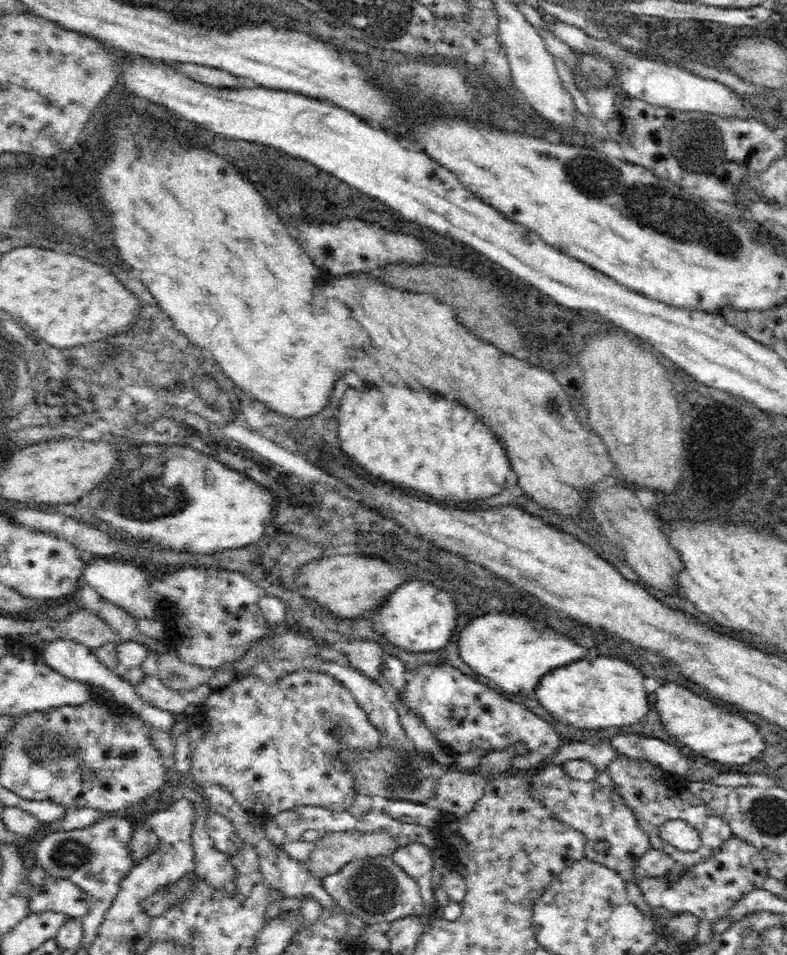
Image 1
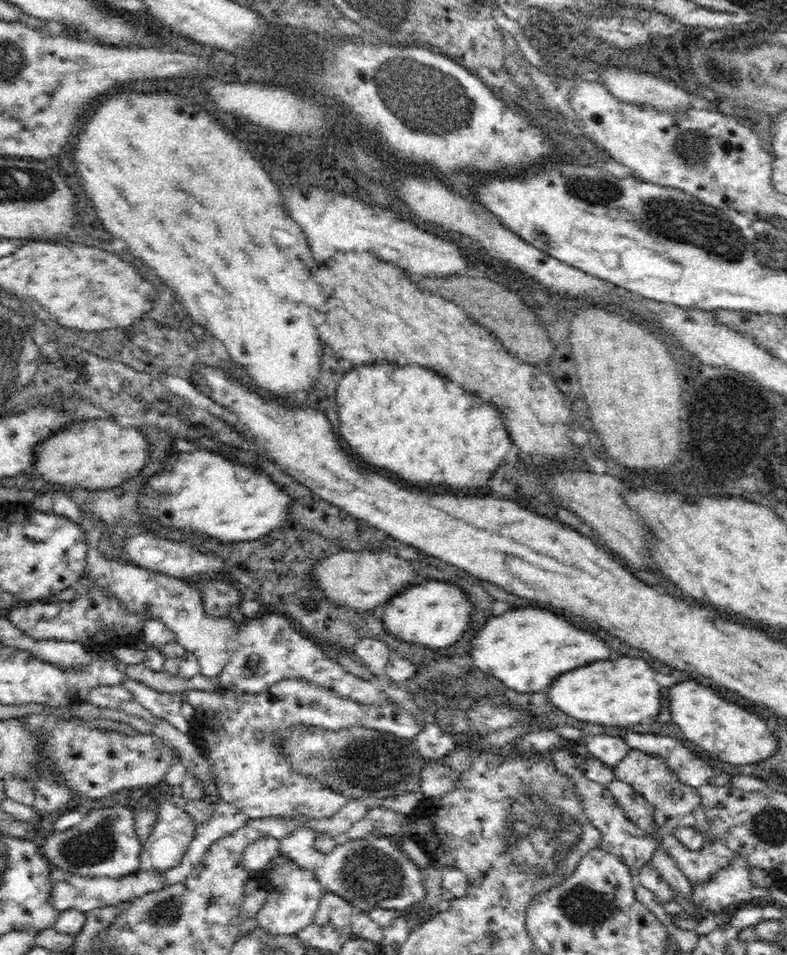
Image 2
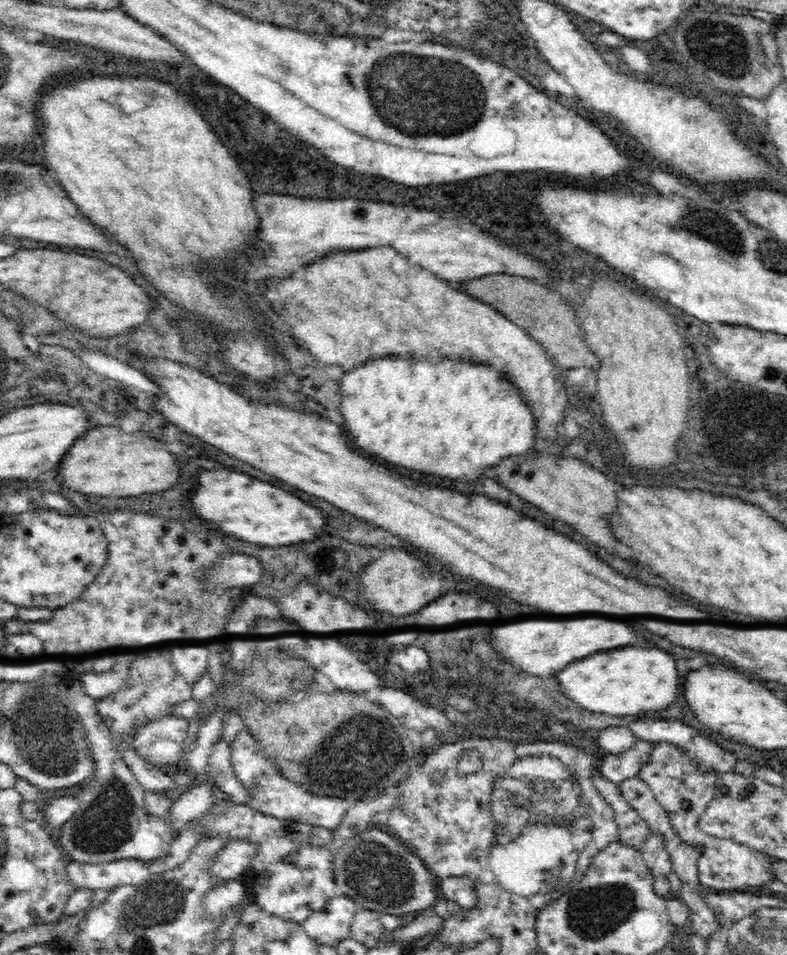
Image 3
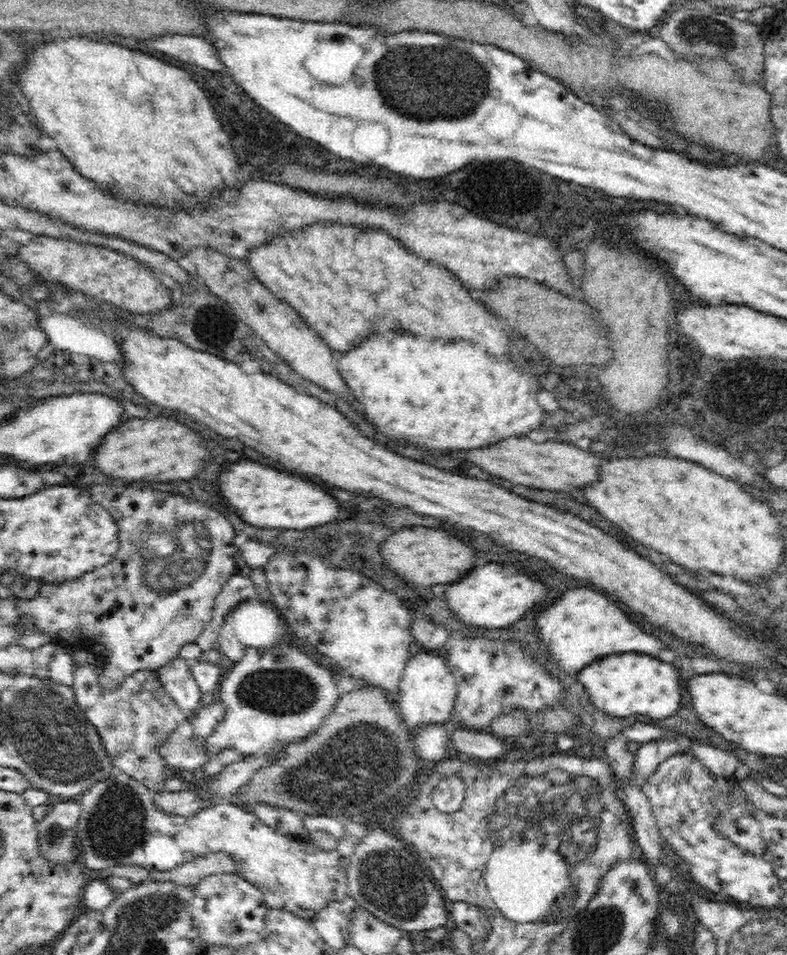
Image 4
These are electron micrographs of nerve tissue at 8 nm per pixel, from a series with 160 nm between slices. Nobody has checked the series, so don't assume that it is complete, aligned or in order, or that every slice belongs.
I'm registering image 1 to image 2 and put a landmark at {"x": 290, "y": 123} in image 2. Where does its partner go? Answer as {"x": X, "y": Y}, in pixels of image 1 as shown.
{"x": 280, "y": 135}

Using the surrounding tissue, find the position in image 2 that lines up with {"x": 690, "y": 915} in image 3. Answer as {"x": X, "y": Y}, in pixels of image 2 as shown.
{"x": 685, "y": 922}

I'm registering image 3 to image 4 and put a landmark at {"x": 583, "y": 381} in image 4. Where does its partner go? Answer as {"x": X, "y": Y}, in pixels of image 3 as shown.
{"x": 591, "y": 386}

